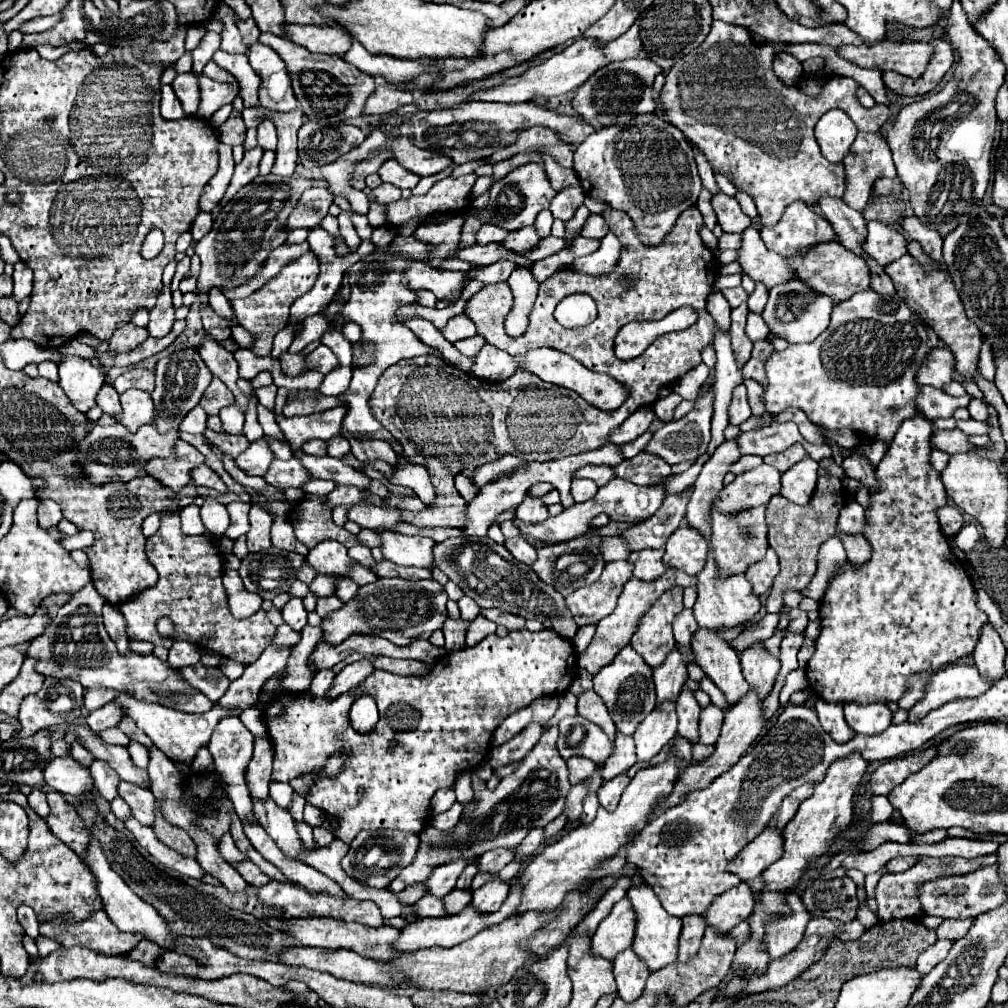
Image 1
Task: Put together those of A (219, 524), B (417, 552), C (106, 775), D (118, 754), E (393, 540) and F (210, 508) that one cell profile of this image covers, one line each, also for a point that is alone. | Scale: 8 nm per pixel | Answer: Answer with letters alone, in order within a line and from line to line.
A F
B E
C
D

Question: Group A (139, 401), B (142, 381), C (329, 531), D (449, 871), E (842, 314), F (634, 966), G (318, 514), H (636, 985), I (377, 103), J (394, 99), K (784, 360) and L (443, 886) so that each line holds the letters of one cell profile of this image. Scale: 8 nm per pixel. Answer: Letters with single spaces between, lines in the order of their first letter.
A
B
C G
D L
E K
F H
I J

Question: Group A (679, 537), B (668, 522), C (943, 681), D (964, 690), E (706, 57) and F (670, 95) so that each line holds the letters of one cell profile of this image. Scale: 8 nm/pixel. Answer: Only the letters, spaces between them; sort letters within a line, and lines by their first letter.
A
B
C D
E F

